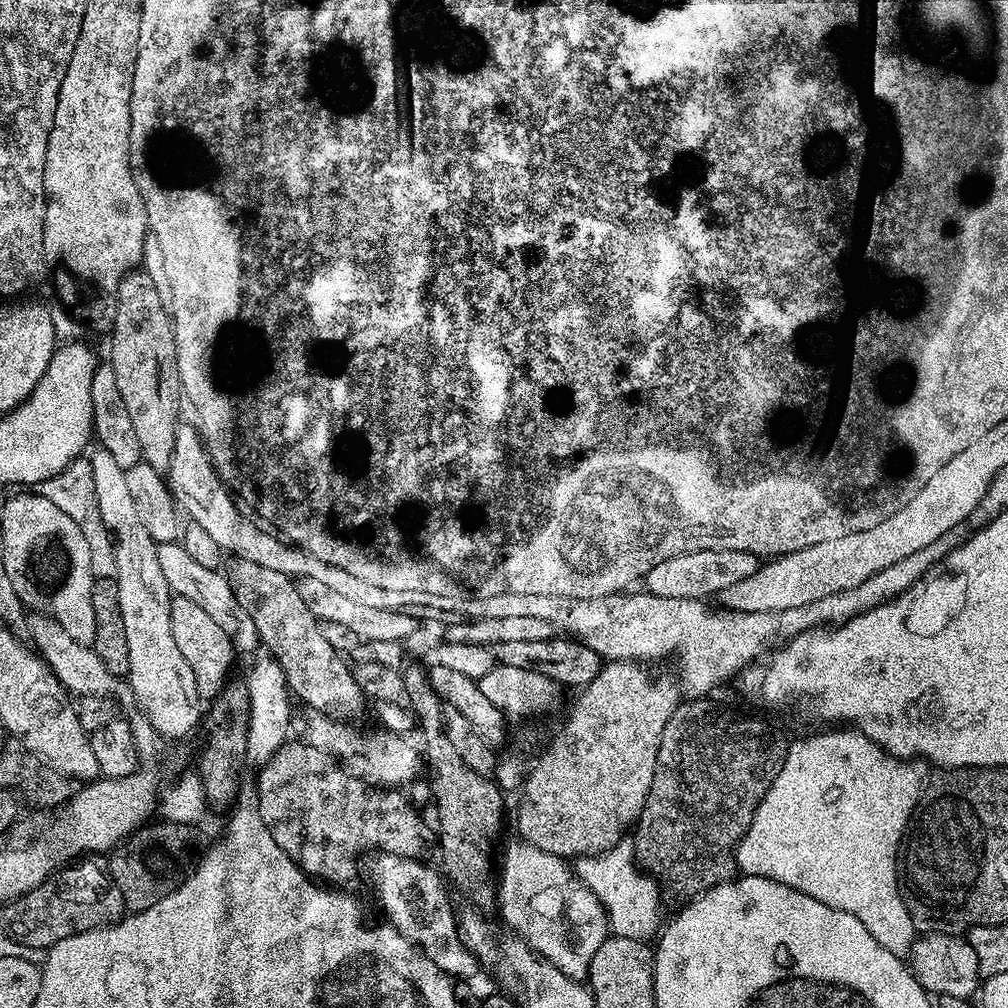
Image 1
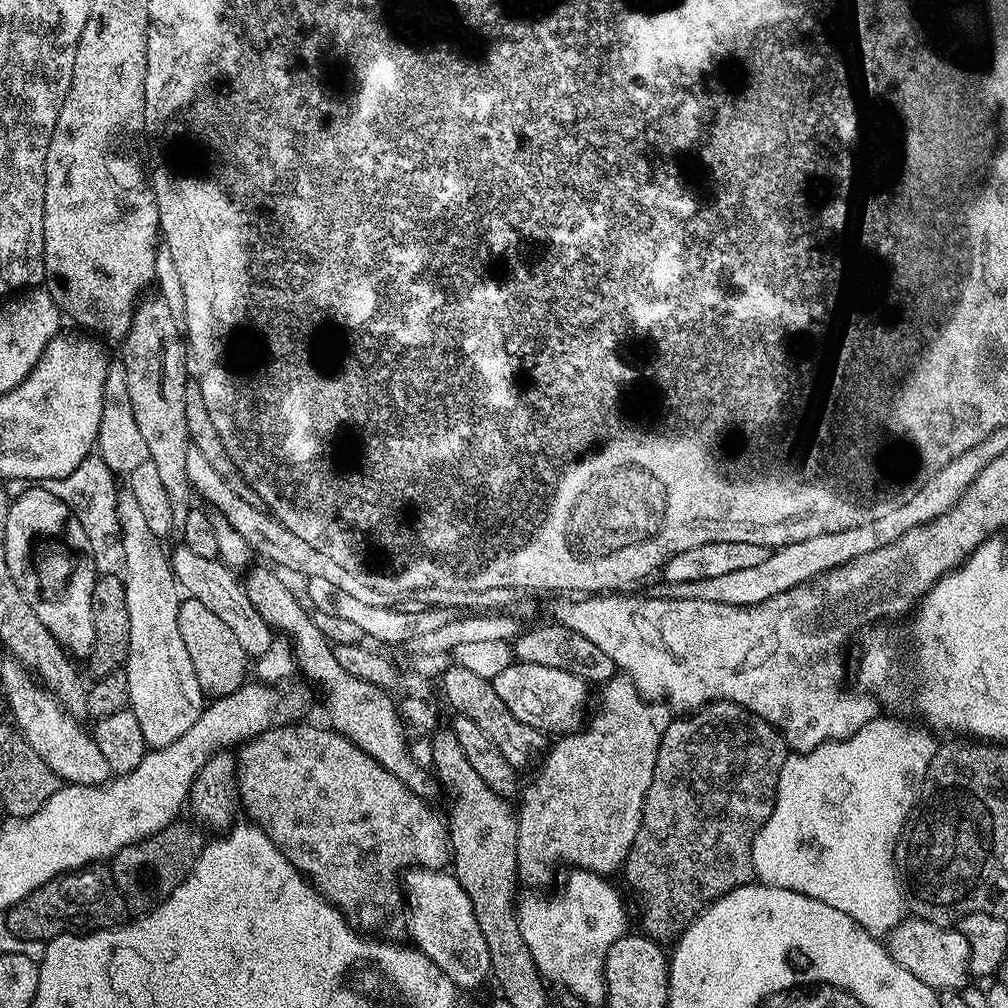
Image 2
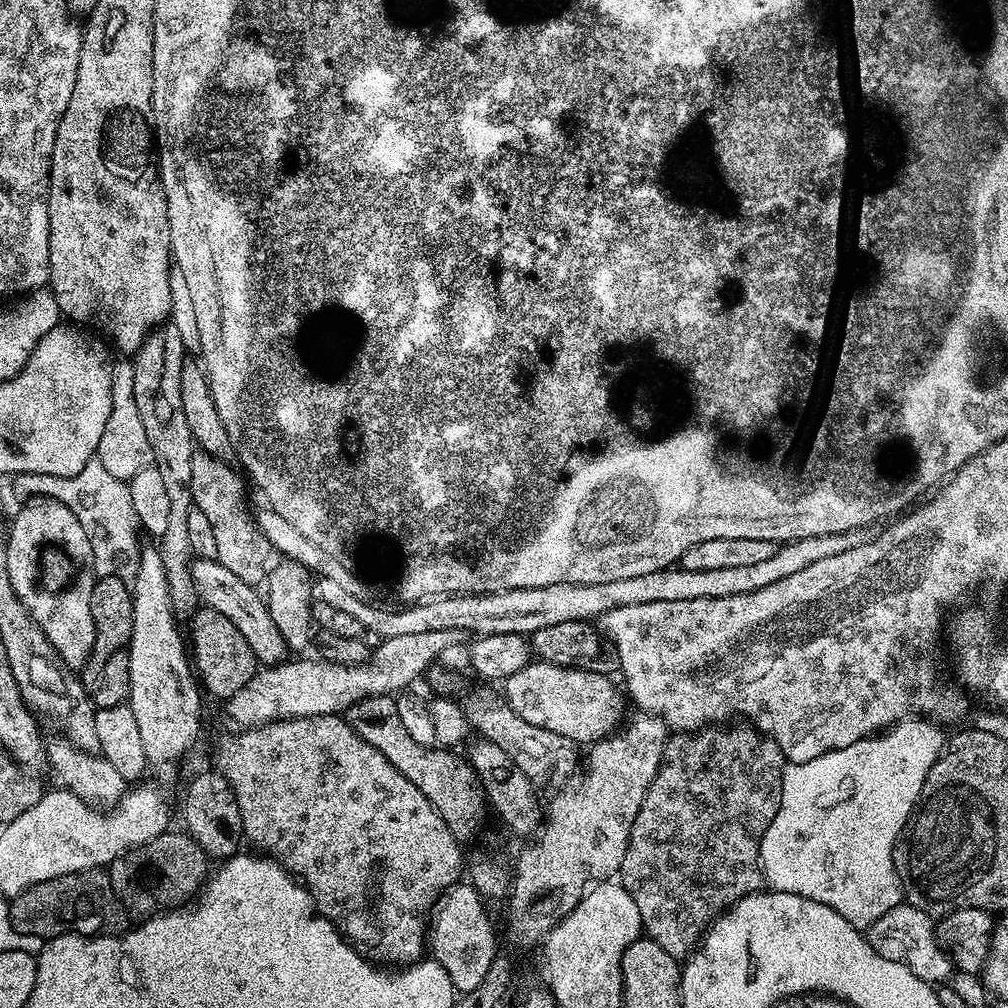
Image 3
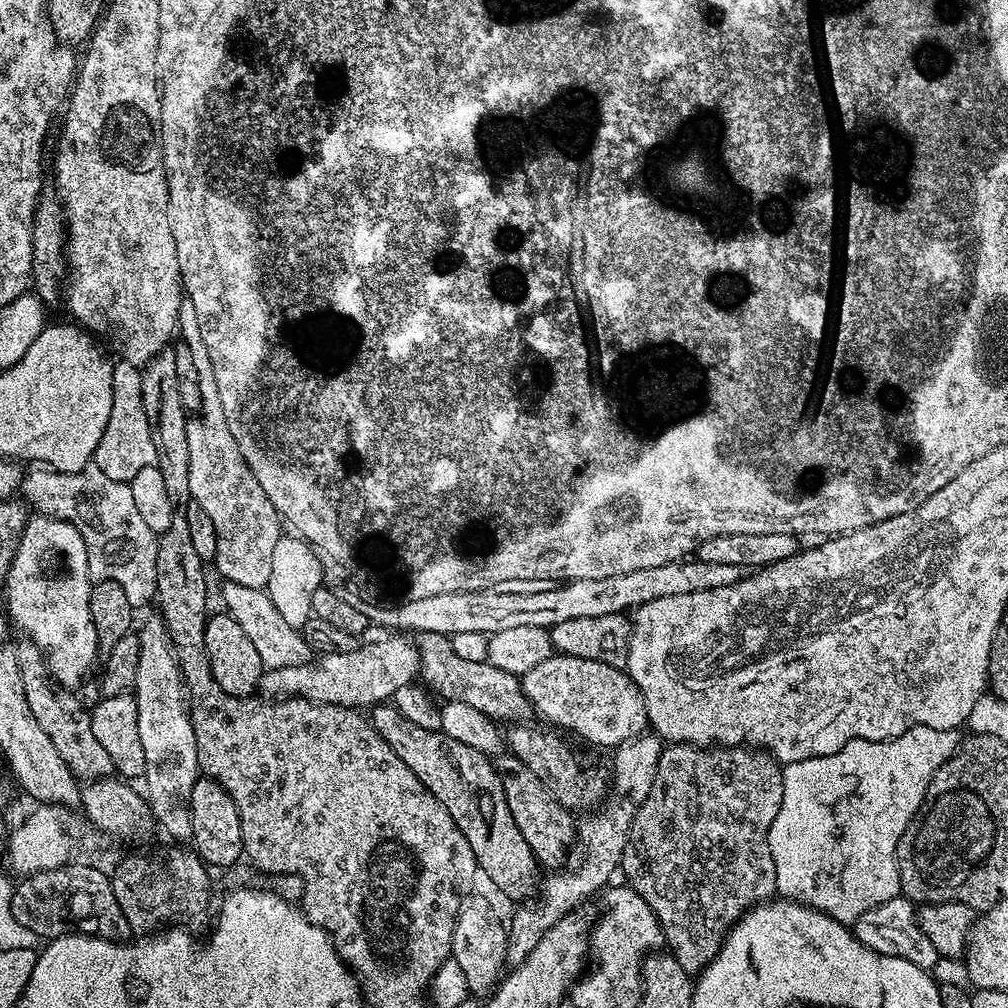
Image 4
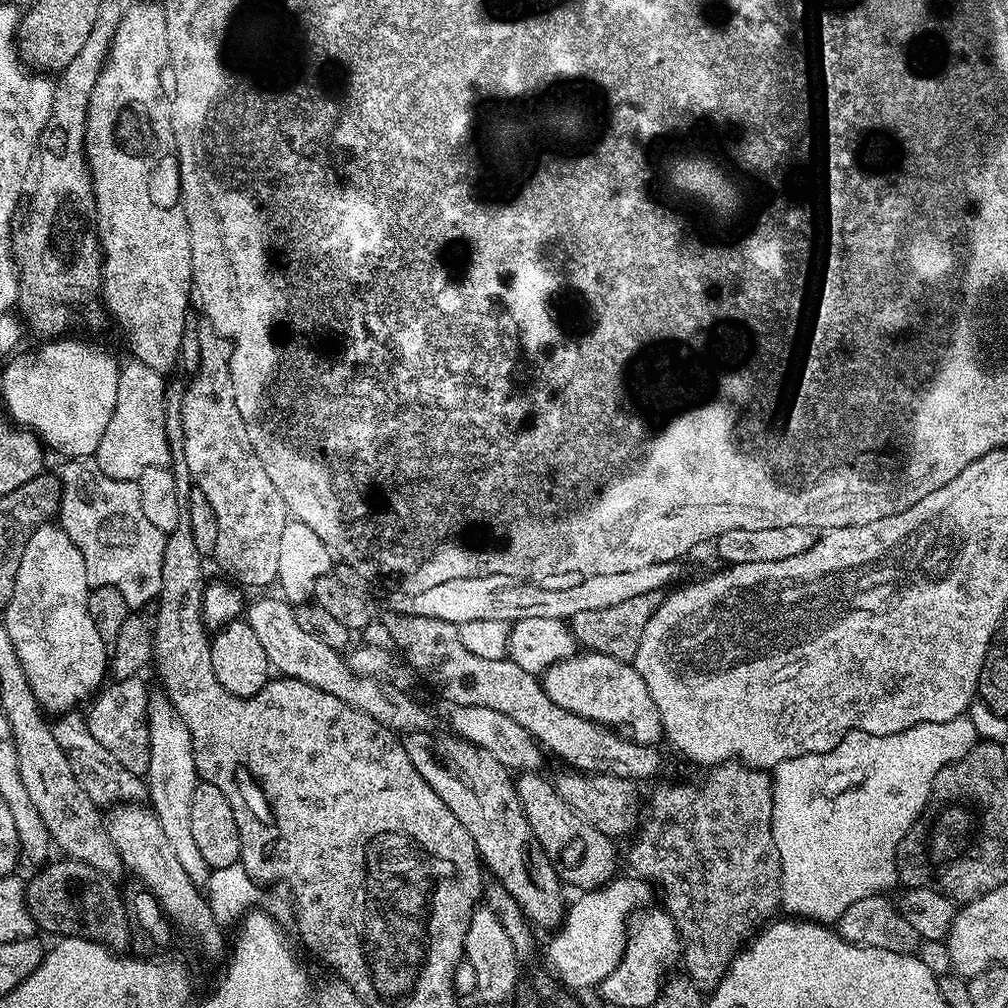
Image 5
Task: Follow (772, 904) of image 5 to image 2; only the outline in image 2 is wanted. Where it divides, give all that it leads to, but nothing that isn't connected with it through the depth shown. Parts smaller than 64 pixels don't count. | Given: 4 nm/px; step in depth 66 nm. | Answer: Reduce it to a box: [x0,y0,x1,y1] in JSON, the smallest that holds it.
[622,700,790,942]

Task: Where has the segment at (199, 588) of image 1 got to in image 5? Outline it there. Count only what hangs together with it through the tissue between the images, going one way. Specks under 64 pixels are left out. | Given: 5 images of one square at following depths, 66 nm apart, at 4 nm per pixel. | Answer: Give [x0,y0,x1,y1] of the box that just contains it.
[246,596,429,734]

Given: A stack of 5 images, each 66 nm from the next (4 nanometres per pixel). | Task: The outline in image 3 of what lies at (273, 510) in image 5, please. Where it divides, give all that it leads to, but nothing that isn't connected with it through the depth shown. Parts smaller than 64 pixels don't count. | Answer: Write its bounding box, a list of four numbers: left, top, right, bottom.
[191,450,272,586]

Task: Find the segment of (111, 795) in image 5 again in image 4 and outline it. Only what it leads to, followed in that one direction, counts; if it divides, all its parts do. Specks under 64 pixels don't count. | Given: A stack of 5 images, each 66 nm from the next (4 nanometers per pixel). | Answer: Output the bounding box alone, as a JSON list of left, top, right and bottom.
[16,638,114,782]

